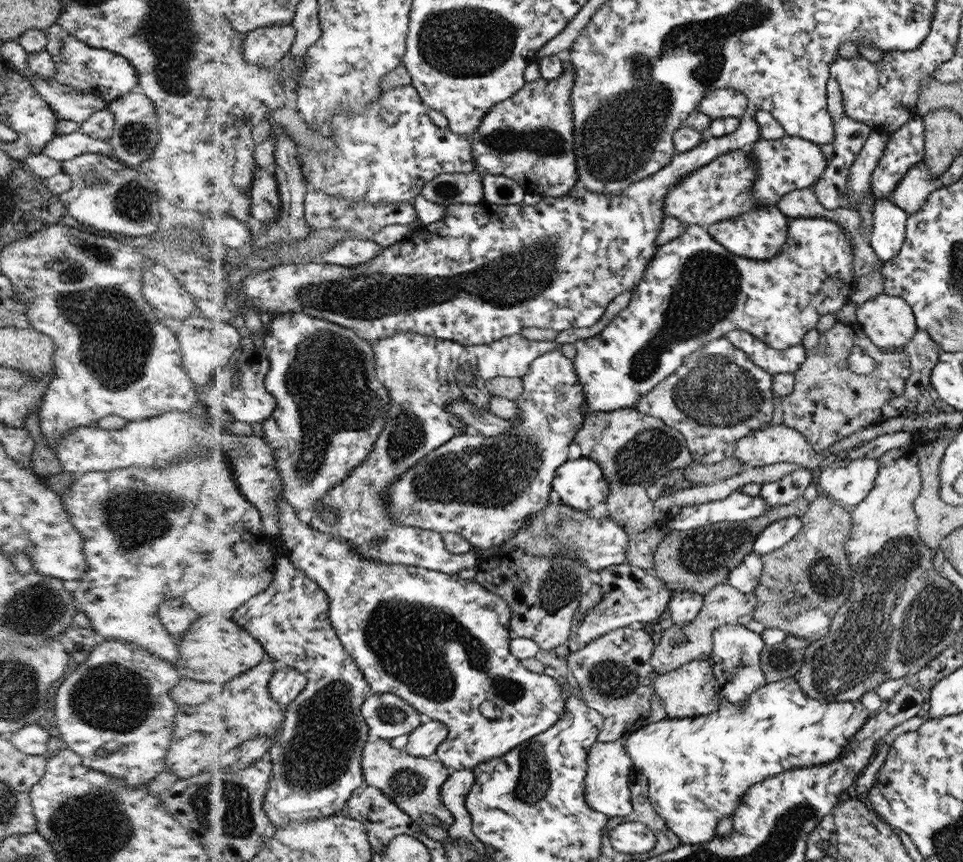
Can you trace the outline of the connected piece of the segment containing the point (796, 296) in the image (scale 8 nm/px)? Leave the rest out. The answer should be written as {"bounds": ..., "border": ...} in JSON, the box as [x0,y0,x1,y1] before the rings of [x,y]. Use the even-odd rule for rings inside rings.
{"bounds":[573,217,858,415],"border":[[[828,217],[792,219],[787,241],[779,254],[768,260],[736,256],[703,226],[687,224],[687,229],[678,238],[658,246],[657,254],[639,286],[634,288],[628,306],[615,315],[597,338],[573,343],[577,350],[573,359],[575,372],[587,396],[583,412],[588,415],[633,407],[644,394],[683,367],[692,352],[731,331],[751,333],[775,349],[800,345],[802,338],[816,328],[820,316],[834,315],[851,302],[858,287],[853,273],[853,258],[853,244],[849,236],[838,221]]]}

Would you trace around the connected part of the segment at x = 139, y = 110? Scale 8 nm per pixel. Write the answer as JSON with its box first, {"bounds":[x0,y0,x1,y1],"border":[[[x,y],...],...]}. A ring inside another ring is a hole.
{"bounds":[107,89,160,168],"border":[[[137,89],[120,96],[118,99],[111,100],[107,104],[107,109],[112,112],[115,118],[110,138],[113,154],[116,154],[120,162],[138,168],[139,164],[143,163],[154,152],[160,138],[154,103]]]}

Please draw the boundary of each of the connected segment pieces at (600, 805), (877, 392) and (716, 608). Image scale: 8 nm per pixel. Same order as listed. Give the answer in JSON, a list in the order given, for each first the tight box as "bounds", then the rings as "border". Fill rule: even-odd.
[{"bounds":[584,740,634,818],"border":[[[623,740],[596,742],[587,758],[586,792],[584,792],[587,804],[609,818],[631,815],[634,811],[630,786],[630,773],[633,769],[633,760],[628,756]]]},{"bounds":[782,323,911,453],"border":[[[836,323],[825,333],[820,333],[818,346],[808,349],[807,359],[803,367],[795,373],[795,388],[790,395],[782,398],[783,424],[803,434],[804,439],[817,453],[828,449],[838,440],[842,440],[862,429],[878,424],[884,420],[883,406],[895,396],[904,392],[907,380],[911,376],[911,362],[906,353],[901,350],[888,351],[880,348],[871,341],[862,330],[854,330],[850,326]],[[854,348],[863,350],[862,354],[870,356],[876,362],[876,371],[872,375],[858,375],[852,372],[851,354]]]},{"bounds":[652,583,754,674],"border":[[[722,583],[711,588],[703,595],[703,607],[698,611],[697,617],[691,623],[685,625],[674,624],[660,634],[659,644],[656,644],[652,655],[652,664],[655,671],[664,674],[675,671],[677,668],[692,661],[706,661],[710,659],[712,650],[712,630],[717,630],[725,624],[741,624],[746,626],[752,621],[754,606],[748,606],[748,593],[729,583]]]}]

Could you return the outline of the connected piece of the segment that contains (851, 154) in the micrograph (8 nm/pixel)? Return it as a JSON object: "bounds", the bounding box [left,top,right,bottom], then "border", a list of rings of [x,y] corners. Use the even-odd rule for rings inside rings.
{"bounds":[810,76,873,210],"border":[[[830,76],[827,80],[827,109],[833,124],[835,126],[835,139],[832,144],[820,144],[821,151],[826,157],[826,168],[822,176],[810,187],[815,190],[816,196],[820,204],[828,210],[836,210],[837,208],[850,208],[851,202],[849,201],[849,194],[847,191],[847,184],[849,181],[850,167],[857,154],[863,149],[866,139],[873,131],[872,128],[856,122],[853,118],[848,118],[842,104],[842,94],[839,91],[839,82]]]}

